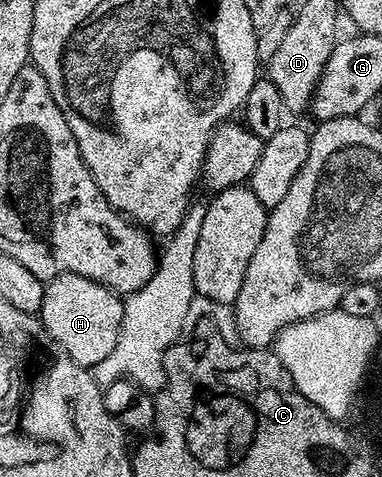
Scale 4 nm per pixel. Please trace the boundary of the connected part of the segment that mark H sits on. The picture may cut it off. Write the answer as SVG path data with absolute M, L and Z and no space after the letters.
M67 272L45 283L38 319L48 337L74 363L91 370L118 343L123 313L124 300L117 293L90 278L82 278L82 274Z

